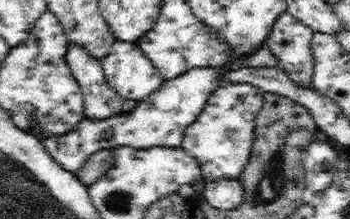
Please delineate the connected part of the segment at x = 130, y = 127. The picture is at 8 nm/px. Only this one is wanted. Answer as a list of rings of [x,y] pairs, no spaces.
[[[231,64],[193,67],[179,77],[164,80],[157,91],[143,101],[136,102],[130,112],[115,114],[104,120],[84,117],[73,131],[46,136],[41,143],[59,165],[76,176],[87,158],[101,149],[111,150],[121,145],[137,146],[142,150],[150,146],[181,148],[187,127],[195,123],[197,116],[207,107],[212,93],[225,85],[225,73],[229,71],[234,71]]]

